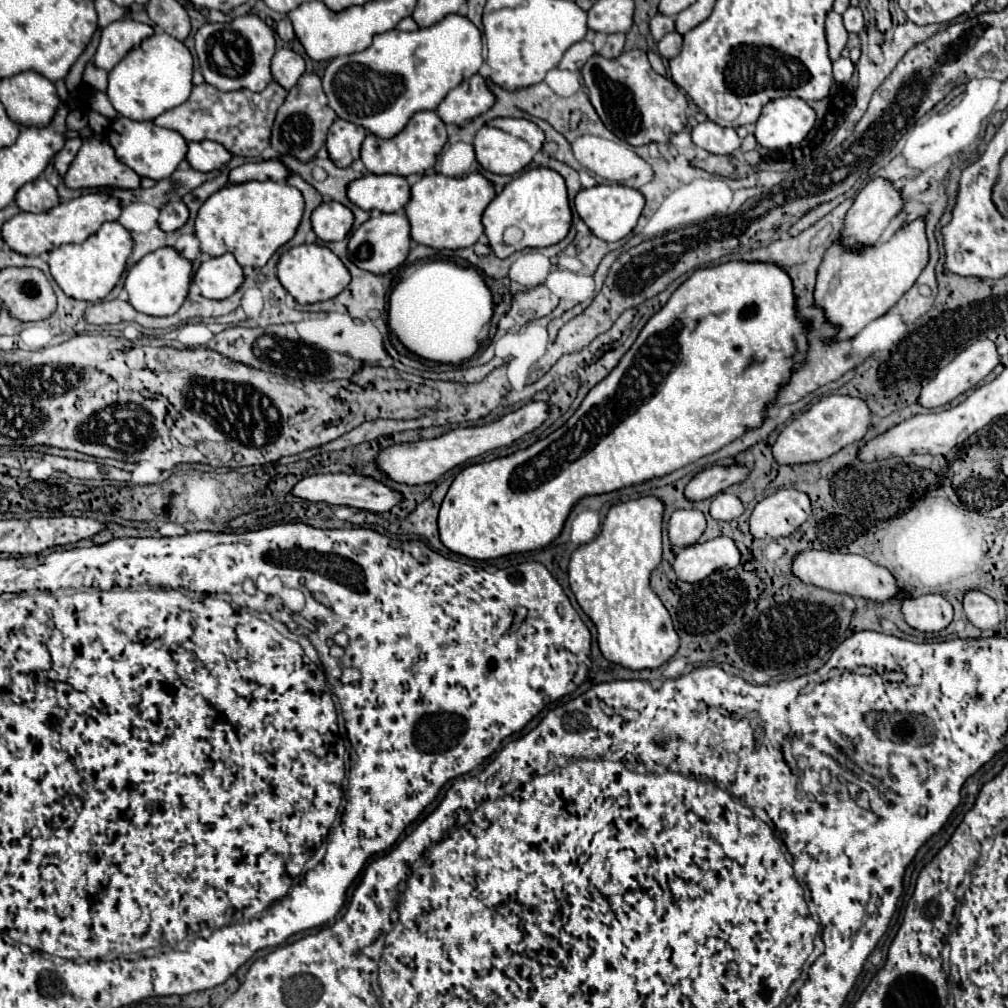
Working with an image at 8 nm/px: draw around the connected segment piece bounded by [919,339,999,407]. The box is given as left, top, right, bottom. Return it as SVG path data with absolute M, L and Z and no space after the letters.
M979 339L975 341L971 347L967 347L965 351L961 351L949 365L945 365L943 369L939 369L939 373L935 375L933 381L929 381L921 395L919 395L919 403L923 407L941 407L949 401L953 401L957 395L969 391L971 387L975 387L979 381L983 381L999 363L999 353L997 347L991 339Z

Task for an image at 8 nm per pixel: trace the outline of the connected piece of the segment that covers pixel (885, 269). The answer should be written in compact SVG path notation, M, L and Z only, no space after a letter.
M925 217L909 221L895 235L879 245L867 245L859 253L843 249L835 241L819 267L817 285L815 285L815 303L825 309L825 315L831 323L839 325L839 339L857 335L867 323L887 313L909 289L915 285L919 273L929 263L929 241L925 235Z

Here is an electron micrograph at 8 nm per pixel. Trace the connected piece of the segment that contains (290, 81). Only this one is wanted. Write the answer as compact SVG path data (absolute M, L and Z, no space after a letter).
M279 49L271 61L271 73L281 87L291 89L305 73L305 59L293 49Z

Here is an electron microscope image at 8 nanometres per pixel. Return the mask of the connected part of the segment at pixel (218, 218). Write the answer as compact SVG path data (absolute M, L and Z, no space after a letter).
M247 181L215 191L199 209L195 237L211 257L233 253L241 267L263 267L269 257L297 233L305 209L299 189L287 181Z

